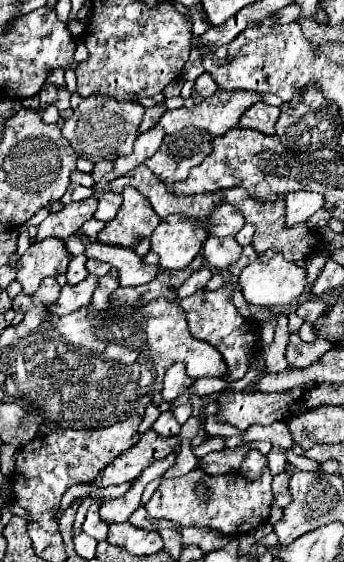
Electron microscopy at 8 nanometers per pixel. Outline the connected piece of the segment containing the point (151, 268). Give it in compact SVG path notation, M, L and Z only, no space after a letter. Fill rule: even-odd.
M83 237L83 241L87 245L87 253L85 253L87 257L101 259L105 263L111 263L111 267L119 269L119 279L121 279L123 287L125 285L137 287L137 285L151 283L159 273L157 265L145 265L143 259L131 249L103 245L103 243L91 243L87 237Z

